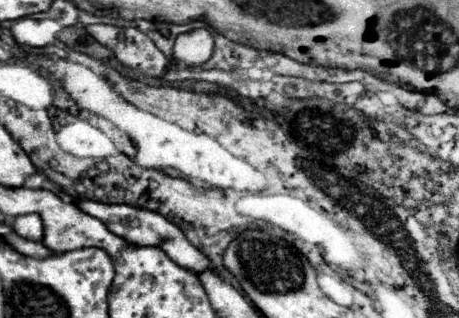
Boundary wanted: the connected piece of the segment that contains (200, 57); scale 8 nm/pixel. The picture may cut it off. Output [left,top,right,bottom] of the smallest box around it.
[174,29,214,65]

